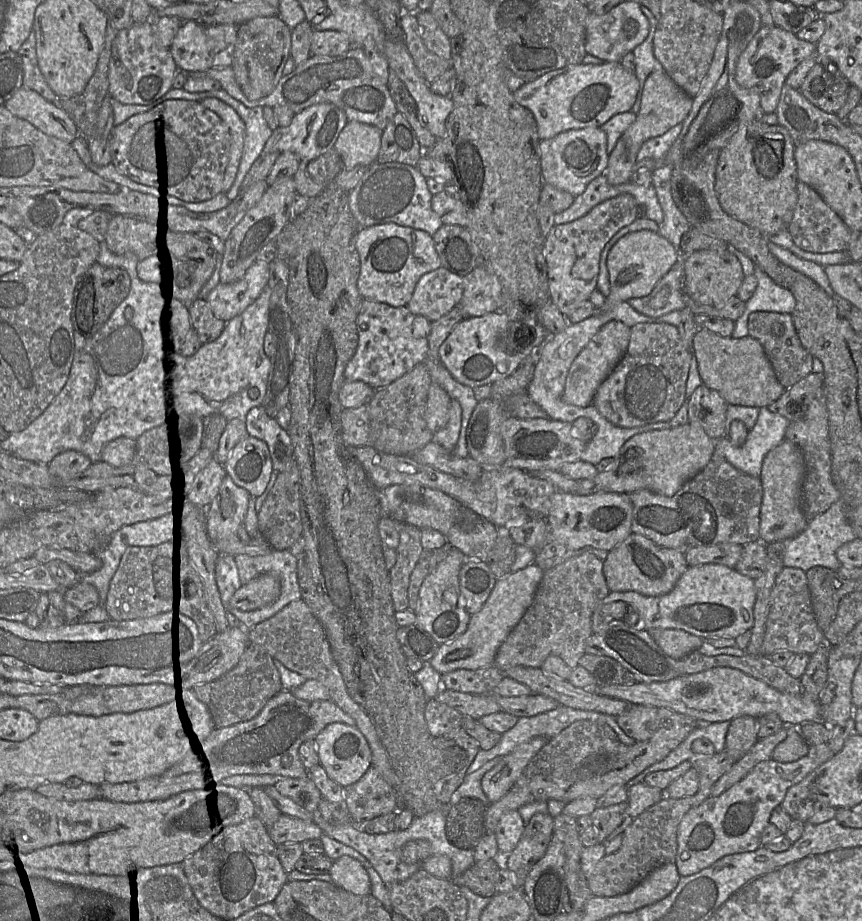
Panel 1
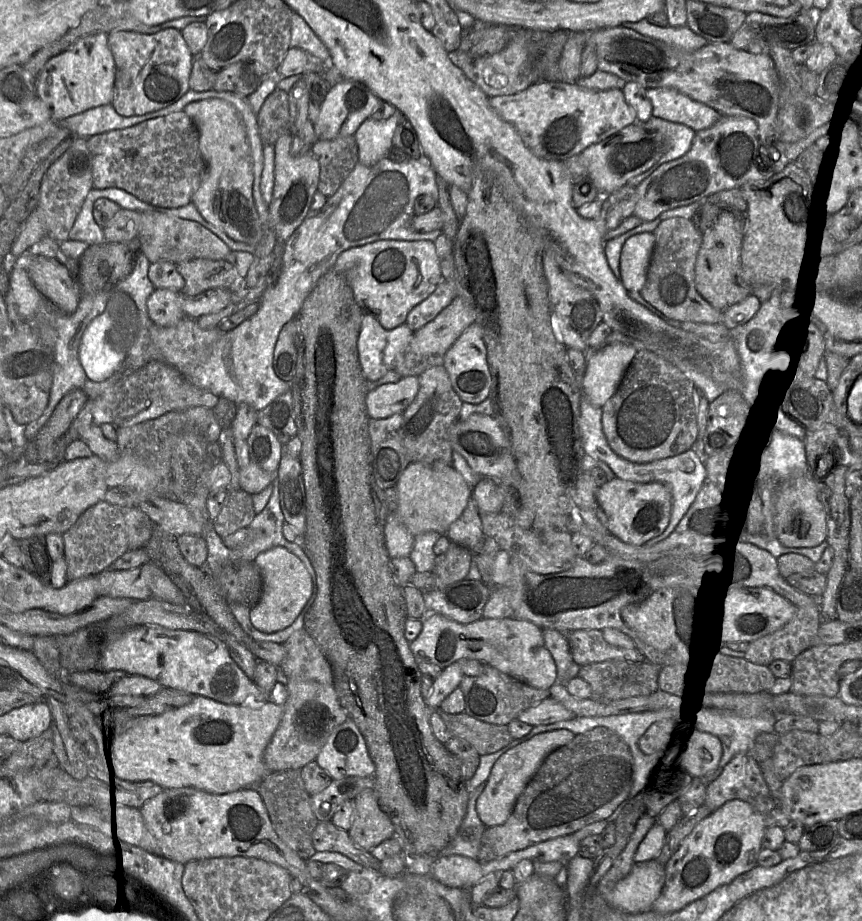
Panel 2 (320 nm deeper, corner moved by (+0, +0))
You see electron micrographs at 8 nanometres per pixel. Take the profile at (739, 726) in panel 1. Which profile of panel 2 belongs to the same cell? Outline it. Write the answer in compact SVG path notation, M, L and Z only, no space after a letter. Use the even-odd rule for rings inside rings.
M737 754L724 767L720 776L710 782L707 787L705 805L716 811L724 804L732 800L740 800L750 804L757 812L765 817L766 828L778 827L786 829L790 820L780 809L777 802L771 796L766 781L763 778L760 764L747 754Z

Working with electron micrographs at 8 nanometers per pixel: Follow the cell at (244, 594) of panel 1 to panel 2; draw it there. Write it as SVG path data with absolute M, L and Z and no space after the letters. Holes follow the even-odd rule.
M284 547L258 554L254 561L263 577L260 600L250 609L250 621L259 631L274 633L289 627L299 616L312 593L312 580L303 562Z

